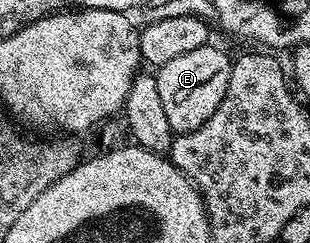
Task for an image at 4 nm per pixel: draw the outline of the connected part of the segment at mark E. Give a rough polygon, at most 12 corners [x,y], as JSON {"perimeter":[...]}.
{"perimeter":[[207,44],[157,67],[175,134],[228,92],[231,55]]}

